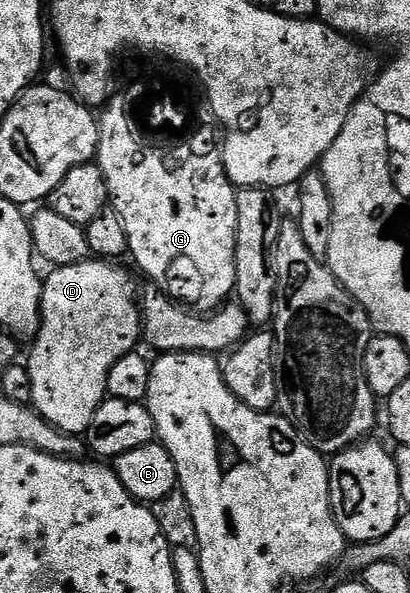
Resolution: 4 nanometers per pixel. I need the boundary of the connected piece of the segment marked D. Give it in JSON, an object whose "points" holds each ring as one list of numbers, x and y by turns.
{"points":[[87,257,81,263,54,267,51,270,51,275,45,276,42,284,42,324,38,334,32,340,34,348,30,351,30,363,28,362,30,398,34,410,38,414,43,415,51,425,59,427,65,435,82,435,85,433,92,421,92,417,96,413,96,409,102,404,103,399,107,398,106,386,108,385,108,373,112,369,112,365,116,365,116,361,120,361,120,357,124,357,130,351,135,350,139,346,138,339,140,343,140,340,143,338,142,313,139,304,136,302,136,291,134,295,134,279,124,268,118,266,122,265,114,261,107,261,101,257]]}

